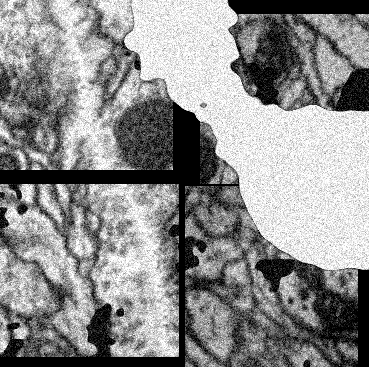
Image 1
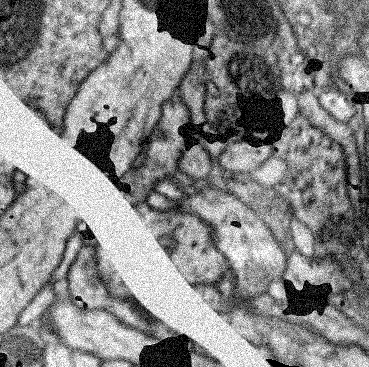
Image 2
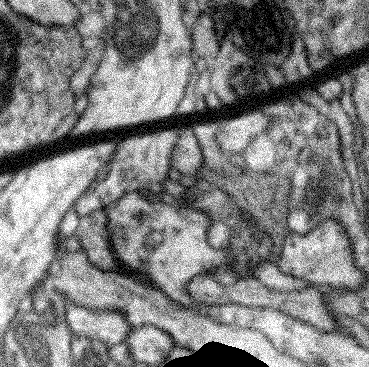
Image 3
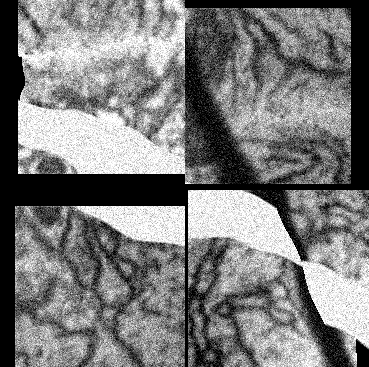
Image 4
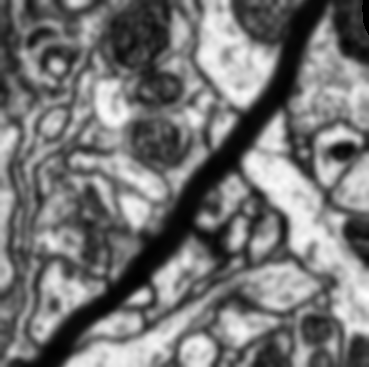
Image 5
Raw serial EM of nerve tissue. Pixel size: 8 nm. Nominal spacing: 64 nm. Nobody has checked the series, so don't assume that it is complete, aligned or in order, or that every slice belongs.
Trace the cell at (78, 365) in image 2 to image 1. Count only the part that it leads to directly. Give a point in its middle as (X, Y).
(141, 153)

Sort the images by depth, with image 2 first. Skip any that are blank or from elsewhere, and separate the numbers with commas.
2, 3, 5, 4, 1

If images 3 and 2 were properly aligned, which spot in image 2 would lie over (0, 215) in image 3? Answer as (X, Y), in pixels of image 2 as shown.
(7, 237)

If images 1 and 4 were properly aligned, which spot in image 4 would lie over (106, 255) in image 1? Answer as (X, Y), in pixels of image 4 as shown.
(139, 295)

